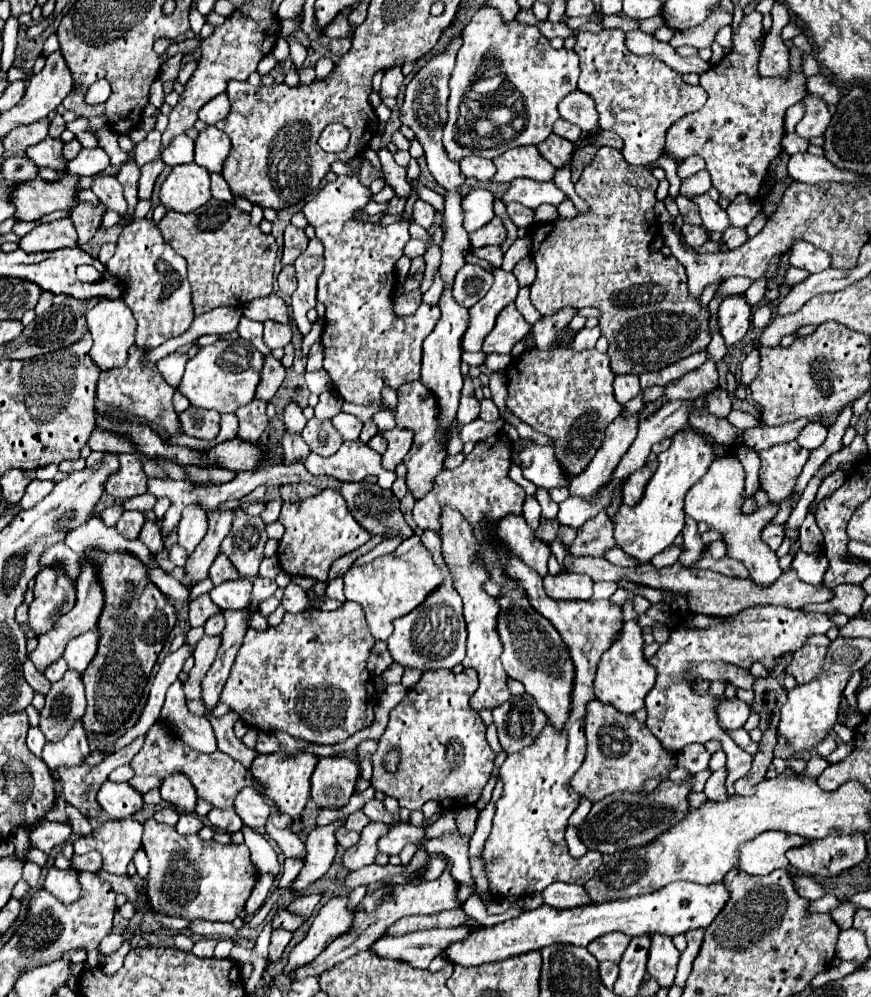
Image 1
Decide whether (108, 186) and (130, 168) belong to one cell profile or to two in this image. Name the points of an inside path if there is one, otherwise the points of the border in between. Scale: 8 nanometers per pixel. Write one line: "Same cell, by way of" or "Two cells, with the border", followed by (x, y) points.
Two cells, with the border (117, 177), (118, 182), (120, 182), (120, 184), (122, 184), (123, 186), (124, 196), (127, 202), (127, 212), (123, 216)

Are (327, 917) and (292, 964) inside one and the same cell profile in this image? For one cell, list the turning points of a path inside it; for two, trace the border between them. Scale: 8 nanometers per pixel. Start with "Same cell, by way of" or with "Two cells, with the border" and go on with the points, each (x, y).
Same cell, by way of (313, 940)

